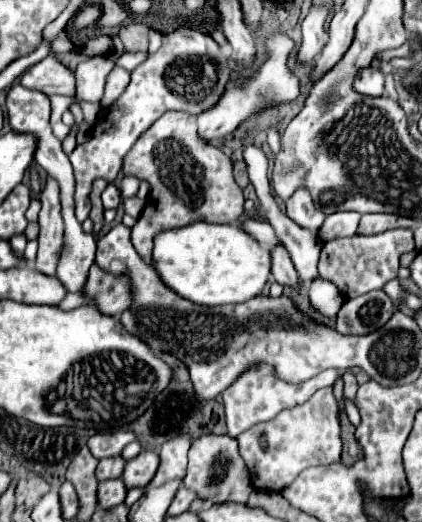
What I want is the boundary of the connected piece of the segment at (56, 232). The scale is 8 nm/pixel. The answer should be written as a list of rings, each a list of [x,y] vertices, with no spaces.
[[[48,177],[44,193],[42,193],[42,209],[40,209],[40,235],[38,235],[38,257],[36,269],[44,275],[56,275],[58,255],[62,249],[62,215],[58,207],[58,185]]]

